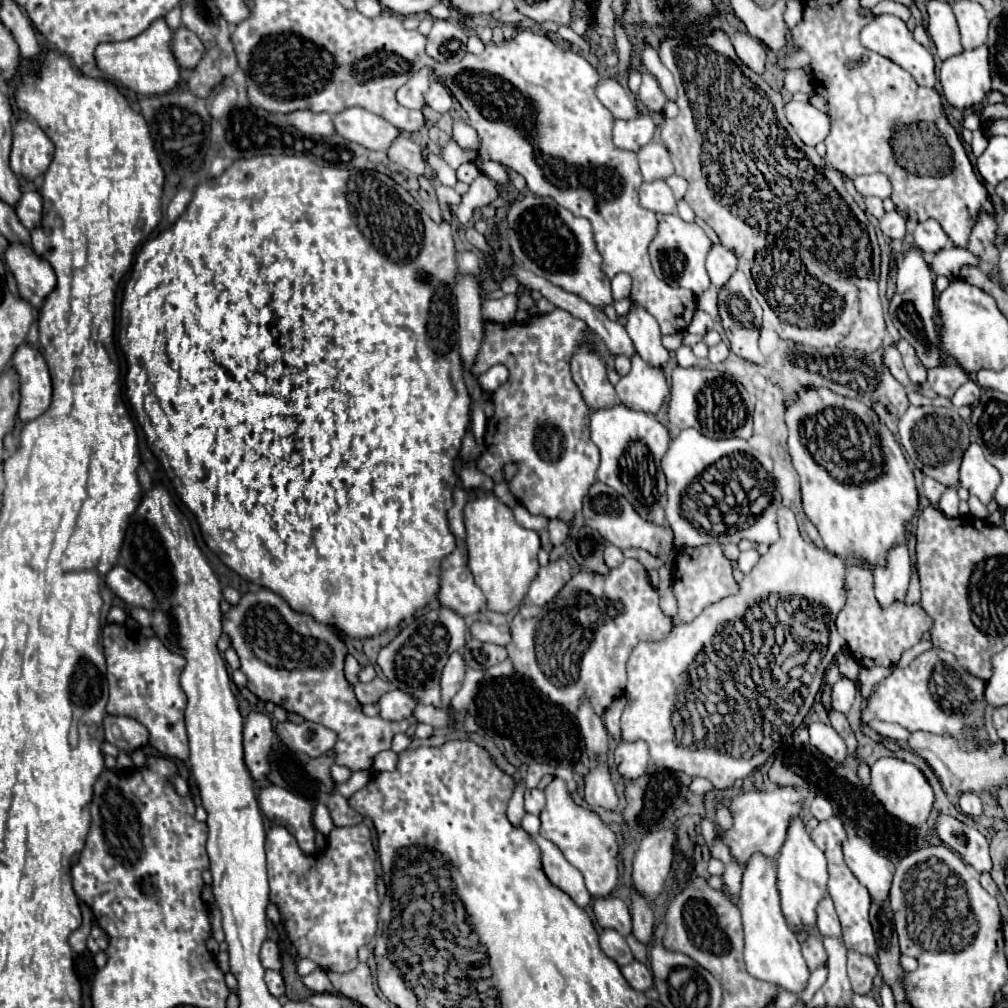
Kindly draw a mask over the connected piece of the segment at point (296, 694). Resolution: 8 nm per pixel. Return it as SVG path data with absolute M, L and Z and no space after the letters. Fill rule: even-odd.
M266 588L244 594L238 606L232 606L230 612L224 614L222 630L230 636L240 656L240 670L248 678L248 690L260 700L274 702L286 712L300 714L310 722L334 730L338 737L334 747L335 763L352 772L370 768L374 756L390 748L392 736L406 732L408 726L425 723L438 728L447 725L445 712L432 705L421 708L418 704L411 717L402 722L364 716L352 684L344 678L344 658L348 650L338 632L316 622L312 616L294 612L278 594Z

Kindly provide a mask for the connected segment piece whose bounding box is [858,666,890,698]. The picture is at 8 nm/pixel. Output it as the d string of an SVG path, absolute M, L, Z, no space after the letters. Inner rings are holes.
M880 666L876 668L864 668L858 676L858 682L860 682L860 696L862 698L868 698L870 692L872 692L872 686L878 684L882 678L886 678L890 674L890 670L884 670Z

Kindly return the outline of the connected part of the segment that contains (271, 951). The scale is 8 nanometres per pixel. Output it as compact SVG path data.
M266 940L262 944L262 952L260 952L260 960L264 968L270 970L280 970L280 954L278 954L278 946L272 940Z

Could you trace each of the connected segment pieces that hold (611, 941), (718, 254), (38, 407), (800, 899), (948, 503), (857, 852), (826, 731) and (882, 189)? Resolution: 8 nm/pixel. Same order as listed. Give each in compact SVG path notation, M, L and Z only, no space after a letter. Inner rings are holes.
M604 930L600 936L600 948L606 956L610 956L618 966L626 966L634 960L624 936L616 934L616 930Z
M716 242L716 244L712 244L712 248L708 252L706 268L708 268L708 276L710 276L712 284L720 288L728 282L728 278L736 270L736 256L722 242Z
M22 344L14 358L12 366L20 374L20 408L18 418L22 422L28 422L32 418L38 418L48 410L52 400L52 380L46 366L44 356L40 350Z
M794 816L788 826L786 842L778 856L778 882L776 882L782 900L782 912L792 930L808 928L816 922L816 904L826 894L826 882L828 882L826 856L810 838L810 832L806 830L802 816Z
M948 488L942 498L940 498L940 504L938 508L948 516L948 518L956 518L960 512L958 512L958 494L956 494L956 488Z
M853 835L844 844L844 858L852 874L868 888L872 900L886 904L892 884L894 864L880 854L866 837Z
M810 722L808 730L810 730L810 744L818 748L824 756L832 758L834 762L844 762L848 758L846 742L830 724Z
M866 174L866 176L858 176L854 180L856 190L862 196L878 196L878 198L890 198L892 186L888 182L888 178L884 178L884 174Z

